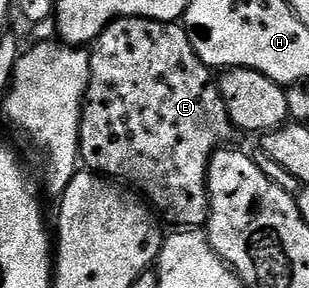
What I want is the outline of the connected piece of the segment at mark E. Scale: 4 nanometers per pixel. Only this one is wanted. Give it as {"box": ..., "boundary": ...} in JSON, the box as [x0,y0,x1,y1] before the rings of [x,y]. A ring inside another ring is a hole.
{"box":[80,17,236,230],"boundary":[[[119,17],[117,21],[112,21],[110,26],[98,36],[98,40],[93,42],[89,55],[90,82],[86,88],[86,99],[82,102],[82,122],[80,123],[81,164],[89,172],[100,173],[115,182],[125,183],[143,198],[150,197],[149,204],[159,214],[162,212],[174,227],[201,230],[210,220],[210,194],[206,188],[210,160],[219,149],[229,146],[233,142],[230,140],[236,136],[234,124],[231,123],[228,111],[224,107],[224,99],[218,93],[215,74],[198,58],[181,24],[172,21],[153,21],[147,17]]]}

